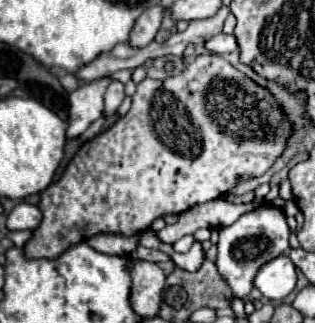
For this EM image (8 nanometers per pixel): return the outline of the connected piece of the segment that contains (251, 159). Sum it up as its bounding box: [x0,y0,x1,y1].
[23,53,289,259]

